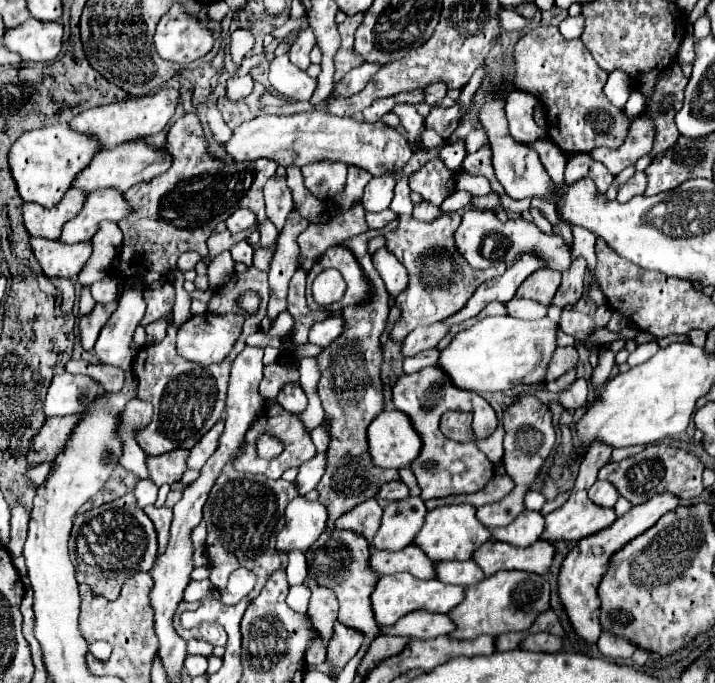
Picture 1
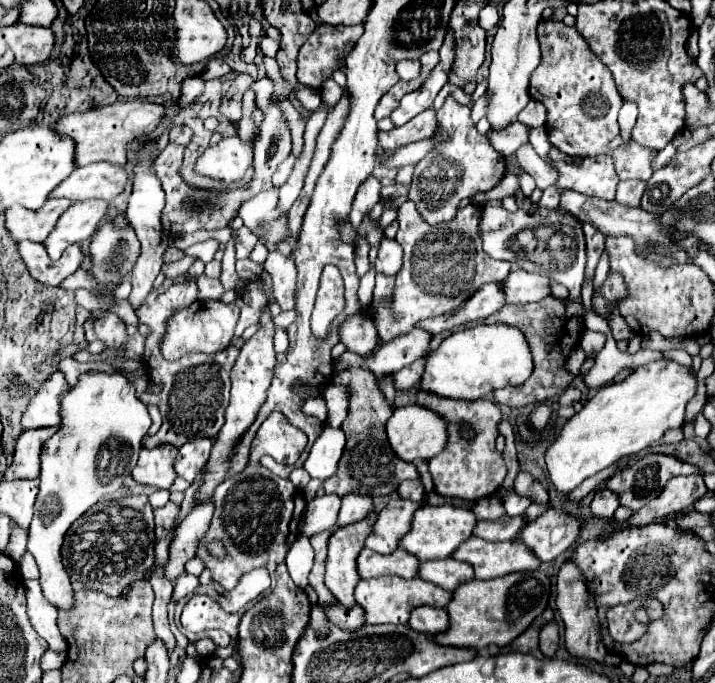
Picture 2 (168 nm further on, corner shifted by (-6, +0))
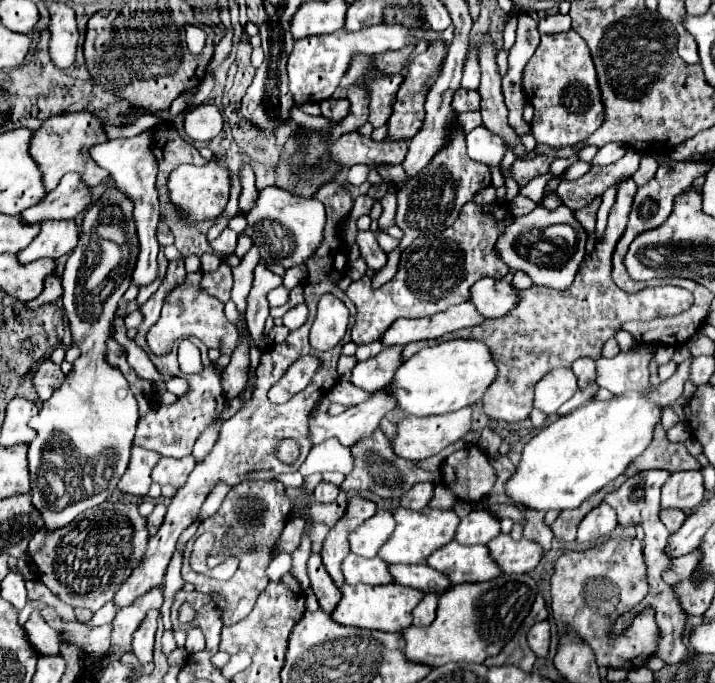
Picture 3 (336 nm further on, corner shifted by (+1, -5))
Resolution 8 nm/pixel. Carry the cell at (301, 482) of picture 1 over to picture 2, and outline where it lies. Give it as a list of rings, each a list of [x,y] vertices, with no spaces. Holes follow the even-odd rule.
[[[326,427],[324,433],[312,445],[308,459],[304,463],[304,469],[308,471],[308,475],[312,479],[322,479],[322,481],[328,479],[336,471],[344,443],[346,439],[344,439],[342,429]]]

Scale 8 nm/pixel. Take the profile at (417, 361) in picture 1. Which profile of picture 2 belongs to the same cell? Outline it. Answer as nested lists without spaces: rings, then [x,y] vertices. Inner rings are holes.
[[[424,357],[416,359],[410,367],[404,367],[402,371],[394,373],[394,387],[398,391],[406,391],[412,389],[414,385],[420,383],[420,375],[424,373]]]

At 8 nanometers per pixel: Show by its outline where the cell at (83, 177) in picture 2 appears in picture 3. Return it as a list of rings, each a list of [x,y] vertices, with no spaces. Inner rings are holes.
[[[65,174],[59,186],[47,192],[45,200],[39,200],[33,208],[21,212],[25,224],[37,224],[45,220],[73,220],[91,206],[91,188],[81,182],[77,174]]]

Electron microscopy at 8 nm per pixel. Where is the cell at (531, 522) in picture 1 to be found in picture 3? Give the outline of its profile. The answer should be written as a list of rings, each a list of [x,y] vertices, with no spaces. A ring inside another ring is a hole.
[[[473,510],[465,518],[461,518],[461,524],[457,526],[455,540],[465,546],[473,544],[487,544],[495,536],[499,536],[499,520],[487,512],[487,510]]]

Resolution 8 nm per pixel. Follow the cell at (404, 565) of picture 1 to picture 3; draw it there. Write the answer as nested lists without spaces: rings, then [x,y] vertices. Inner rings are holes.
[[[349,554],[343,564],[341,564],[343,576],[347,580],[347,584],[389,584],[391,582],[391,574],[389,574],[389,566],[379,558],[361,558],[355,554]]]

